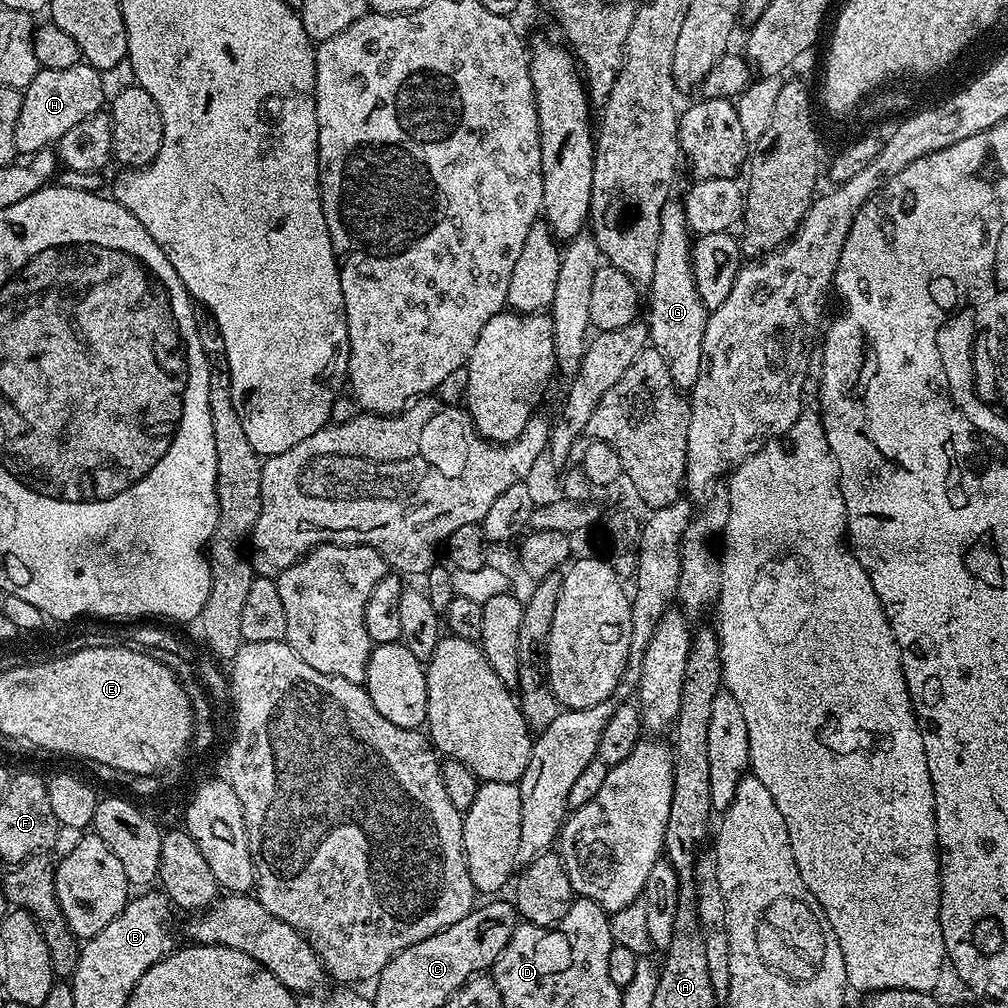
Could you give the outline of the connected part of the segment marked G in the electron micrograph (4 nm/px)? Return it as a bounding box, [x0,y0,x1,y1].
[646,198,709,390]

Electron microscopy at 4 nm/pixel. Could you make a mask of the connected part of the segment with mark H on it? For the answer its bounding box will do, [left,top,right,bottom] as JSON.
[14,62,106,154]

